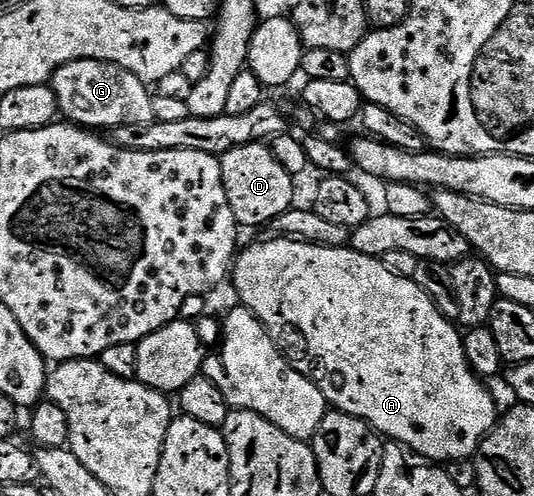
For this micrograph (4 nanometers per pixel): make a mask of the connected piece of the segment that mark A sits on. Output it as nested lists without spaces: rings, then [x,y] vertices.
[[[274,238],[267,239],[264,243],[255,243],[244,251],[242,248],[236,254],[233,260],[235,291],[239,294],[238,302],[248,307],[262,321],[269,337],[278,345],[281,354],[295,365],[297,373],[313,380],[334,410],[344,411],[353,417],[363,419],[374,431],[378,431],[380,436],[402,445],[408,452],[416,451],[417,454],[424,455],[427,458],[424,460],[450,461],[472,458],[478,451],[479,444],[483,442],[483,438],[488,435],[492,427],[496,426],[497,414],[495,415],[495,399],[487,392],[488,384],[476,375],[465,357],[460,328],[442,315],[437,305],[433,305],[430,297],[415,284],[414,279],[406,279],[393,273],[383,264],[382,258],[374,259],[362,255],[351,250],[350,246],[318,247],[312,243],[299,243],[296,239]]]

